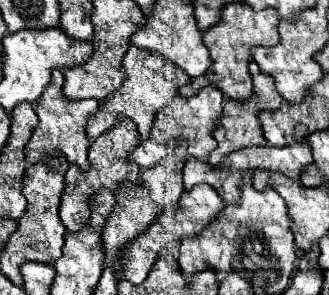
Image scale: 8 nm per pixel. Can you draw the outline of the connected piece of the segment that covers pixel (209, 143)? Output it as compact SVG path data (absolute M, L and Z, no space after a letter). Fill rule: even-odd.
M205 85L197 95L193 97L181 97L175 95L167 107L159 109L159 113L155 115L153 127L149 131L149 137L145 141L139 141L139 145L129 153L129 159L135 161L141 169L155 165L159 159L163 159L169 153L169 147L175 141L185 141L189 147L189 155L207 161L209 153L215 149L217 141L213 139L213 129L217 125L219 113L223 111L223 93L219 91L219 87L215 85ZM169 111L169 113L163 113Z

